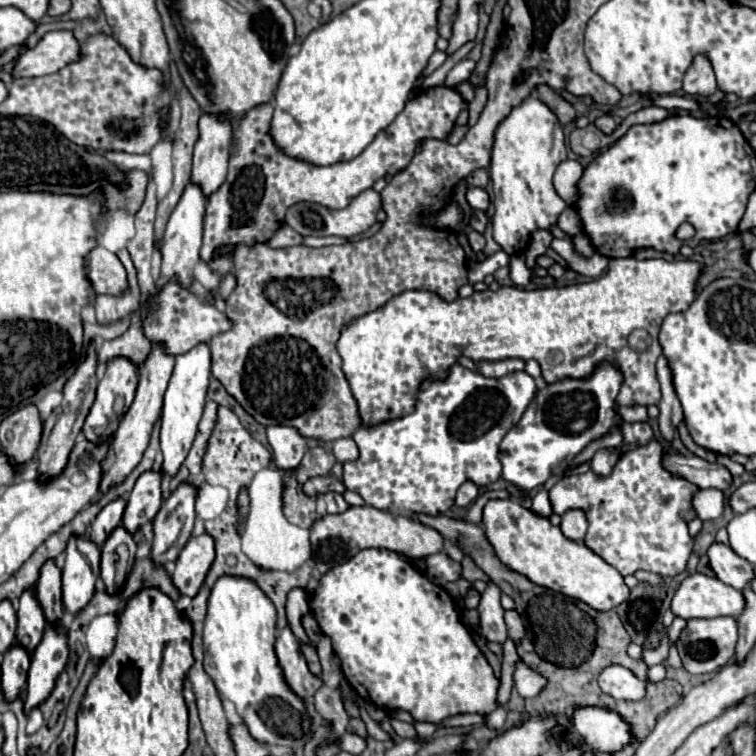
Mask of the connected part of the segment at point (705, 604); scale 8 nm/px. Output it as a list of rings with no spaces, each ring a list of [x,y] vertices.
[[[705,574],[687,576],[673,596],[671,610],[681,618],[737,618],[745,610],[745,598],[741,590],[723,584],[719,578]]]

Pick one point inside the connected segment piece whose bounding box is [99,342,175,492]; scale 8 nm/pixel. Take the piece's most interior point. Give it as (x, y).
(132, 436)

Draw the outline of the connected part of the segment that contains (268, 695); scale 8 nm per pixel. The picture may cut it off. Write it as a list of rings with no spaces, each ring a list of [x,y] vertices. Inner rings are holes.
[[[221,576],[217,584],[211,590],[209,596],[209,610],[205,618],[205,630],[203,630],[203,668],[215,682],[221,698],[235,704],[237,714],[241,716],[243,724],[249,728],[251,736],[267,746],[287,746],[295,754],[305,744],[309,736],[311,718],[305,710],[305,702],[289,688],[283,670],[275,656],[275,635],[277,613],[273,608],[273,602],[257,588],[255,582],[247,578],[235,578],[235,576]]]

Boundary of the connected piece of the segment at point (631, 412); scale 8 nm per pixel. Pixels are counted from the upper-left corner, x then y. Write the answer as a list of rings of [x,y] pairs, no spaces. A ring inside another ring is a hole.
[[[633,406],[633,408],[617,408],[617,414],[623,422],[645,422],[649,416],[645,406]]]

